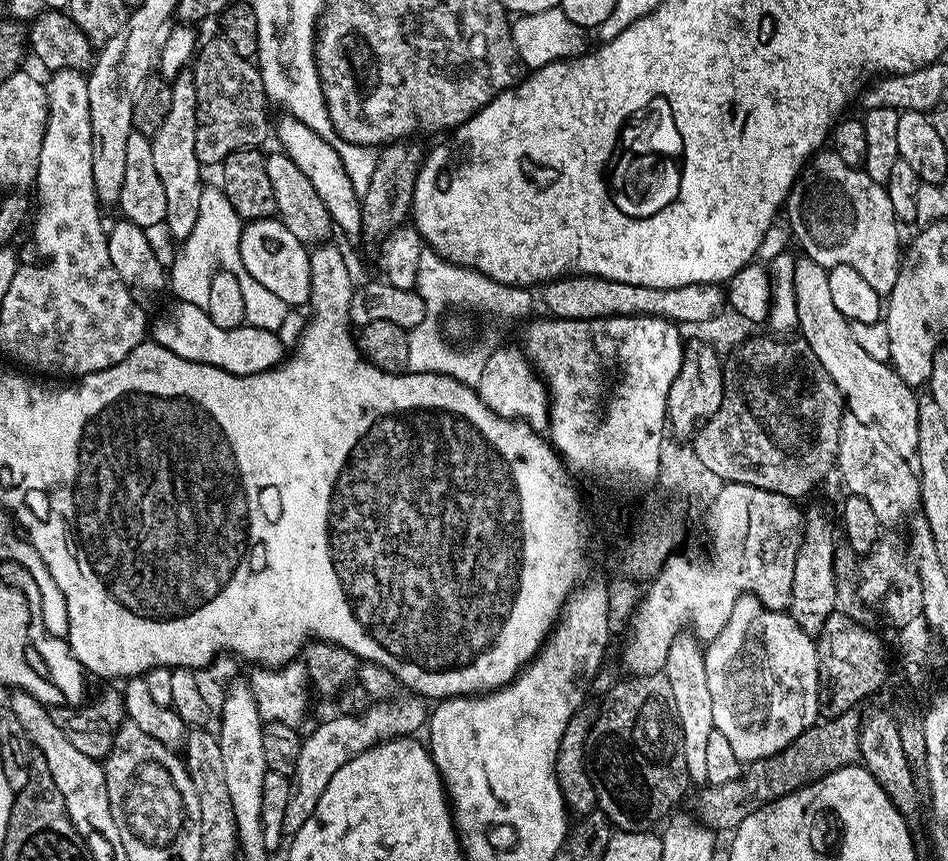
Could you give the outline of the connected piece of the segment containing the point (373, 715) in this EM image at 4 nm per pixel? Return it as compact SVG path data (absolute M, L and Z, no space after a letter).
M400 694L395 698L373 702L372 705L357 716L333 715L333 720L320 724L309 736L303 737L298 754L298 766L291 776L292 793L290 802L286 802L285 833L295 834L306 826L306 818L314 814L322 790L330 786L330 778L342 770L357 756L387 740L397 740L399 736L412 736L428 723L430 708L416 694Z

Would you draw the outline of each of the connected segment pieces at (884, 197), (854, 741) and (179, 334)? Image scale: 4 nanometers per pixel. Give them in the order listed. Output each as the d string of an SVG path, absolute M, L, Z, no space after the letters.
M821 150L804 165L803 173L792 192L788 196L786 205L786 224L792 228L795 243L800 243L800 248L805 257L823 268L834 266L854 266L862 278L866 278L869 286L882 298L886 298L894 290L894 282L898 282L902 271L900 264L900 228L901 225L894 214L894 206L890 206L890 198L885 185L874 182L864 173L863 167L855 168L846 166L842 158L831 150Z
M855 711L844 712L807 728L789 748L776 756L767 756L753 760L743 769L742 778L734 782L724 782L715 786L699 789L695 815L700 823L713 830L728 828L735 830L750 814L762 806L782 798L807 784L821 780L839 768L849 768L860 760L860 722L861 717Z
M173 301L150 324L153 343L170 350L187 361L202 362L204 365L218 366L228 373L249 376L262 373L279 365L286 354L280 336L261 327L243 324L234 328L218 327L210 321L207 309L193 303Z

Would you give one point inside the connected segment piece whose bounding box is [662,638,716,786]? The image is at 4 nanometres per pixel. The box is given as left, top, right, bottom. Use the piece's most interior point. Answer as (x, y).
(685, 668)

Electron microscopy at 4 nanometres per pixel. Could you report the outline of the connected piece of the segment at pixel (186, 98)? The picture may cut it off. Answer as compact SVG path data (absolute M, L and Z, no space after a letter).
M185 70L177 74L171 81L170 114L166 114L166 122L150 139L154 150L154 167L158 170L158 178L162 178L162 190L166 193L166 218L163 227L168 228L176 242L182 242L194 230L194 222L198 222L198 206L202 202L202 194L206 181L200 177L202 165L194 150L196 137L196 77Z

